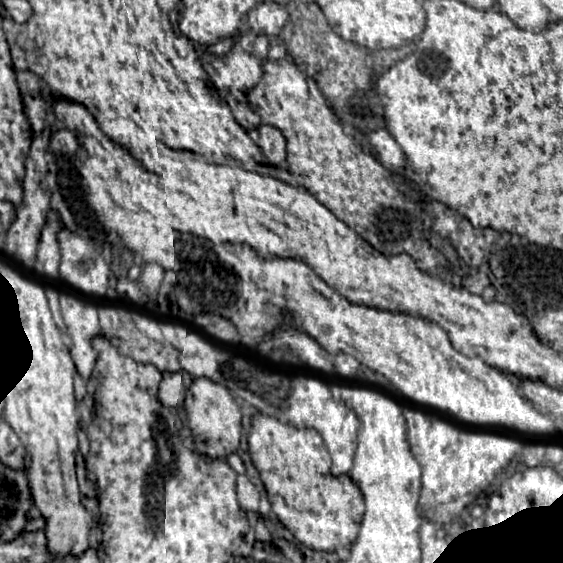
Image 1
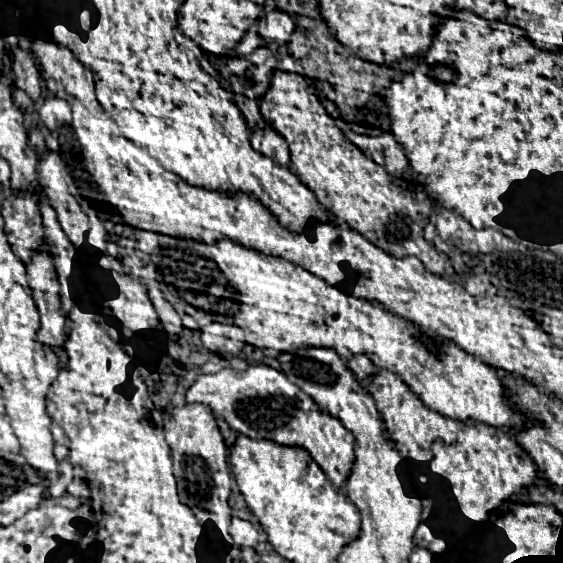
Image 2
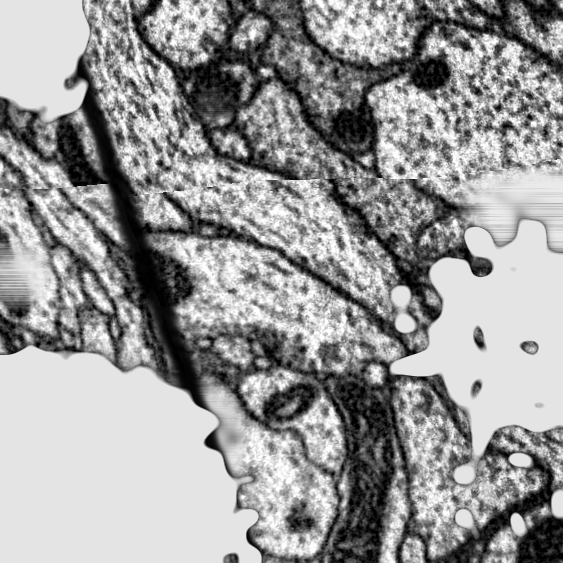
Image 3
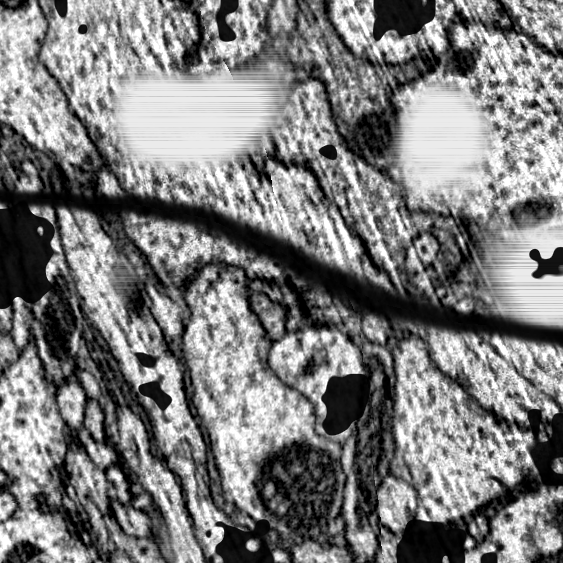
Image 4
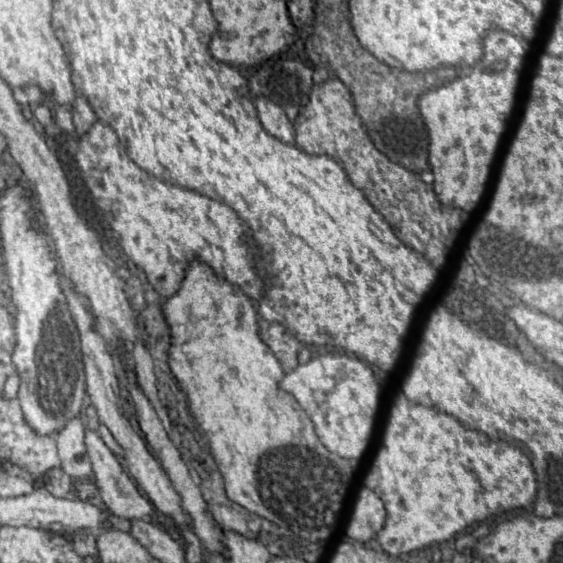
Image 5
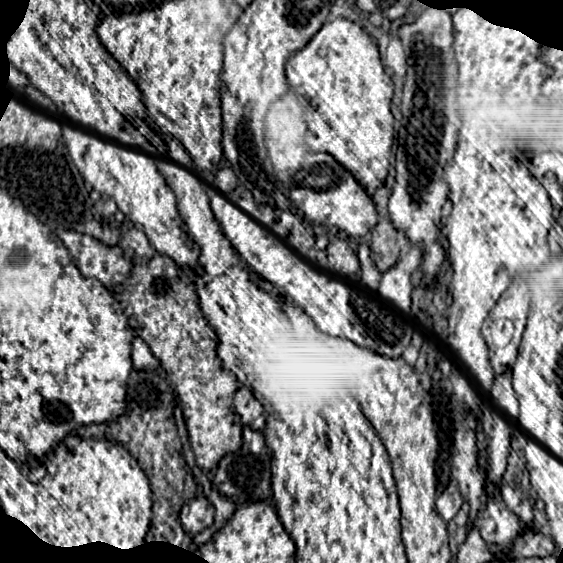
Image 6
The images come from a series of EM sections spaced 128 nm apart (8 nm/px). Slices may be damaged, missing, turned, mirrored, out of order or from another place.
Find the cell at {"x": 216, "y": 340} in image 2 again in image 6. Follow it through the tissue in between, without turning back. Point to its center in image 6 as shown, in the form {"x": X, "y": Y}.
{"x": 341, "y": 257}

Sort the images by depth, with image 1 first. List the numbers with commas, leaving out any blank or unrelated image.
1, 2, 6, 3, 4, 5

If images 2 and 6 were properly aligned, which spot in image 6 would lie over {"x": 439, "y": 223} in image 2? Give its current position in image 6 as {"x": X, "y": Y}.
{"x": 118, "y": 275}

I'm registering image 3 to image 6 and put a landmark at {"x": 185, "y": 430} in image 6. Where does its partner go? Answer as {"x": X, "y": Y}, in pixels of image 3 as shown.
{"x": 295, "y": 105}

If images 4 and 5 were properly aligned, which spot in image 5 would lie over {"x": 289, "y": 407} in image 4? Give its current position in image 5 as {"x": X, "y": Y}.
{"x": 296, "y": 430}

